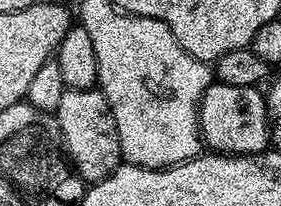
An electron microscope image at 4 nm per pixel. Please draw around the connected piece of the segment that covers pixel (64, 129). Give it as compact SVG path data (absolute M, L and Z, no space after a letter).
M98 87L68 88L61 94L61 102L57 102L53 115L61 130L67 159L84 182L104 180L118 170L123 151L117 138L117 122L105 94Z

